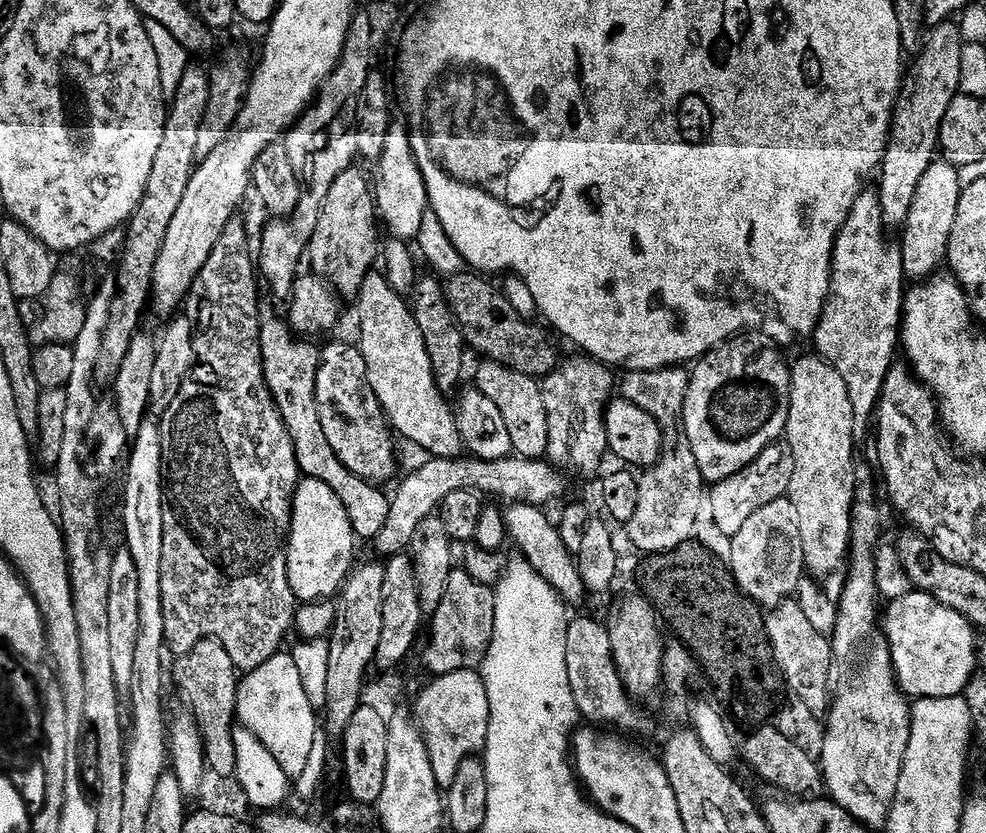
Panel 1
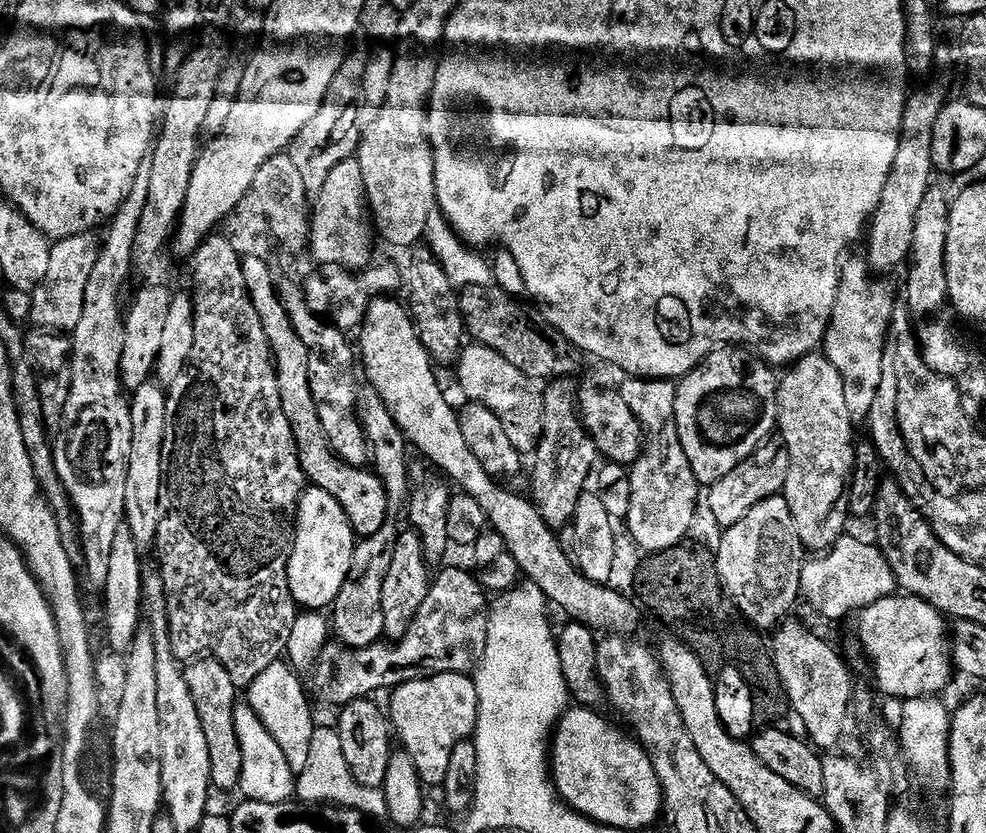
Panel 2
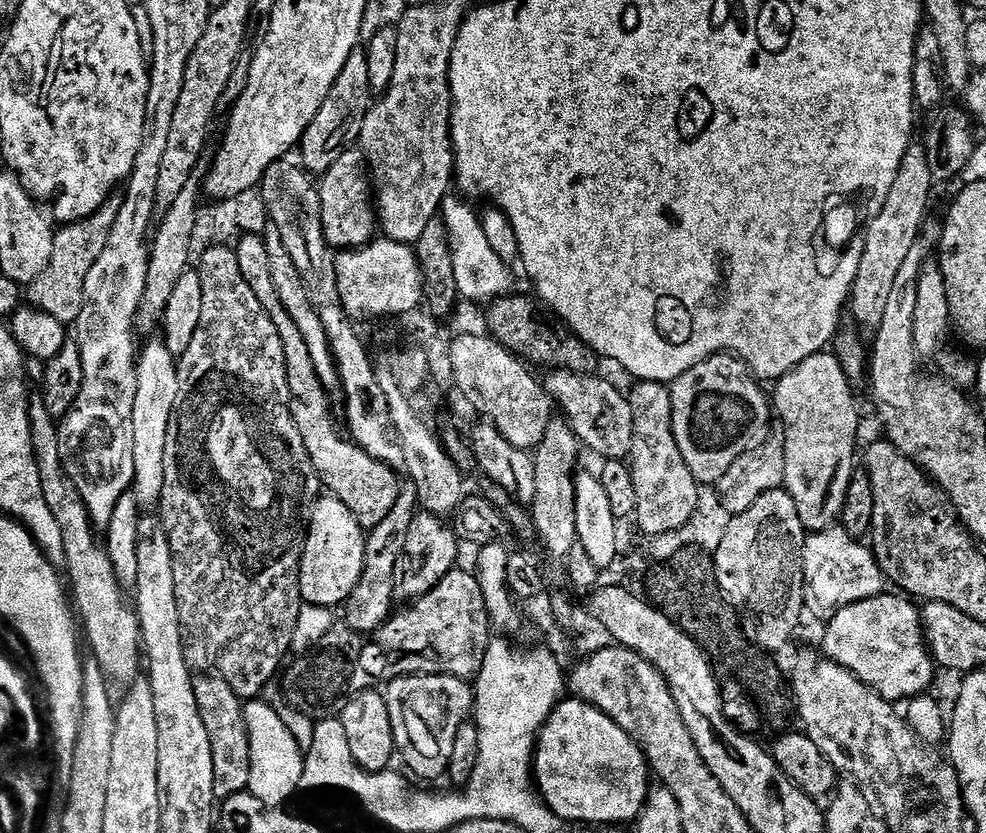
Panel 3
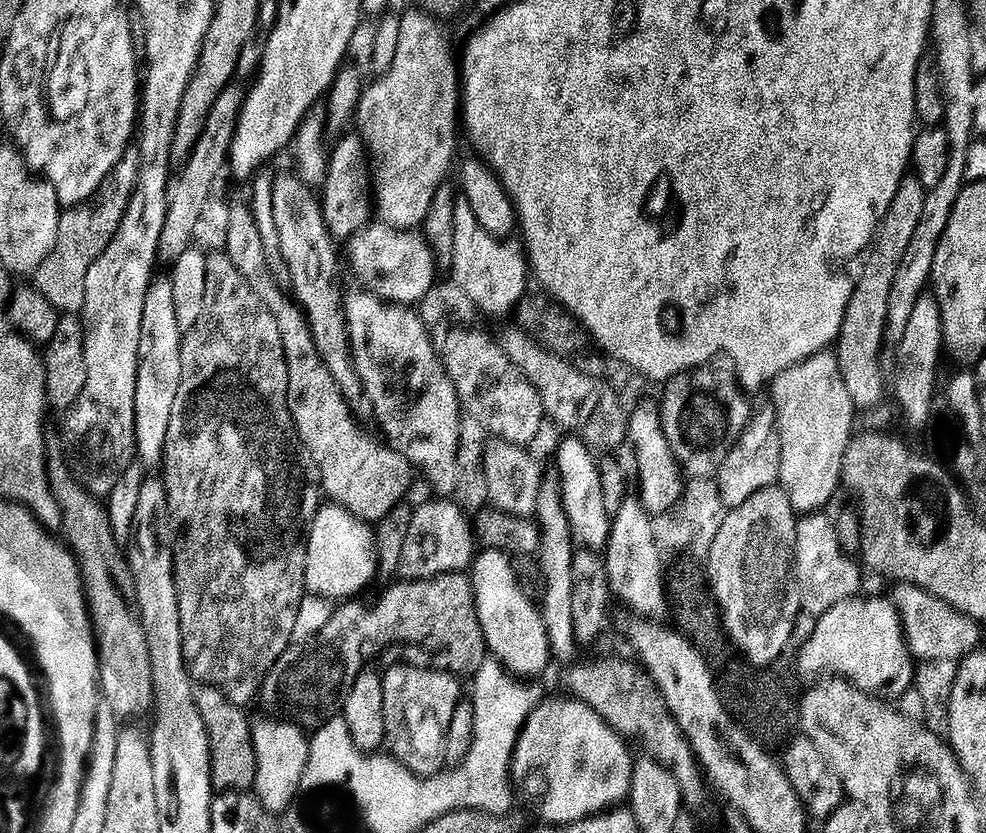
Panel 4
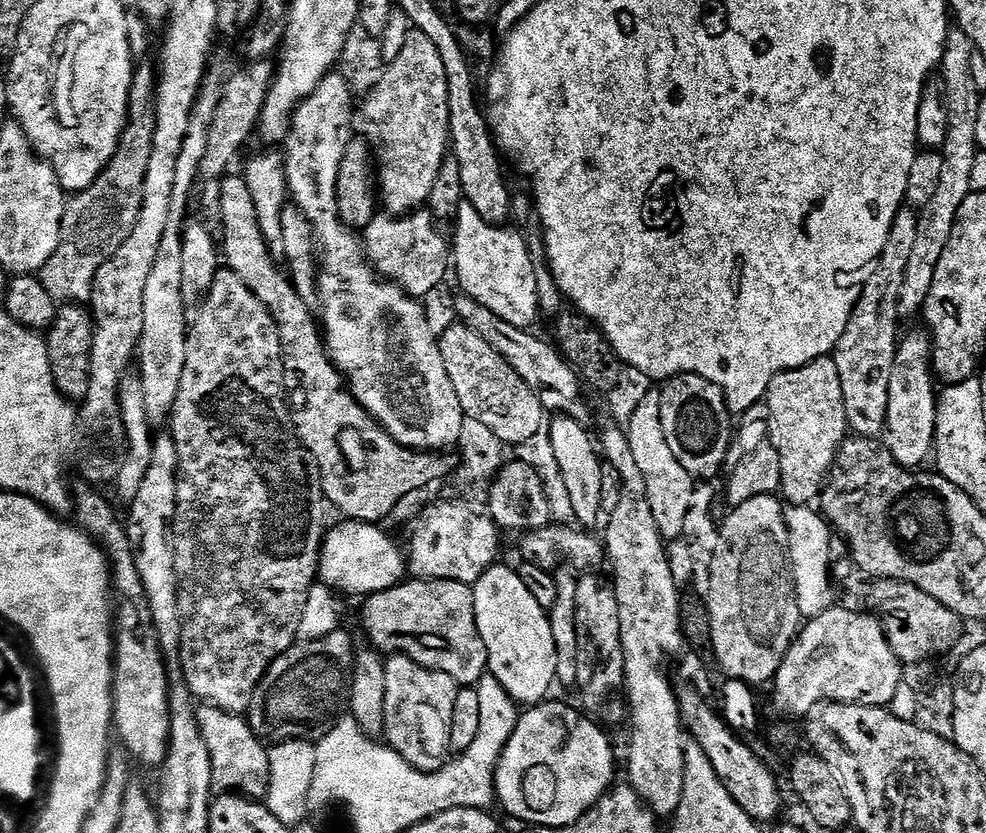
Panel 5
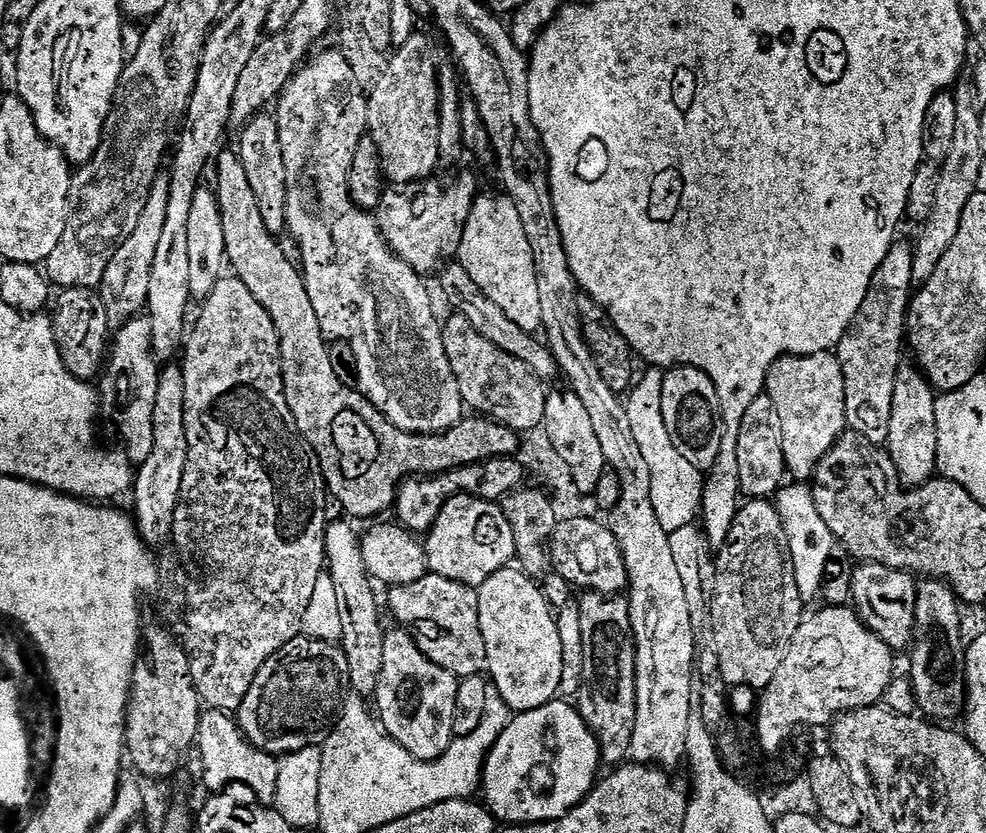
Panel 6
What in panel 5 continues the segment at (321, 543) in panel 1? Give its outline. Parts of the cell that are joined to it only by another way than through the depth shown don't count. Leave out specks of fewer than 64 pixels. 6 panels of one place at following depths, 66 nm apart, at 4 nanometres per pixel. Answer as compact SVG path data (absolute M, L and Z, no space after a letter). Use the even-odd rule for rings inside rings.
M365 520L339 521L327 529L320 549L319 579L333 590L342 588L353 592L359 598L367 598L374 592L393 588L406 576L406 556L400 548L383 532L379 523L368 524Z

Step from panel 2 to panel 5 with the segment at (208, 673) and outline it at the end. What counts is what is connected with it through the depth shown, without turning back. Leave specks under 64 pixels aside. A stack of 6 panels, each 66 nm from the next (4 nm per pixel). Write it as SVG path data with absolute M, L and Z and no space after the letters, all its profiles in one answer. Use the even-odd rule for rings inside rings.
M205 703L197 707L196 717L210 750L212 786L217 793L243 794L249 798L264 798L268 795L270 782L270 762L265 741L256 735L243 715L225 712L214 704Z

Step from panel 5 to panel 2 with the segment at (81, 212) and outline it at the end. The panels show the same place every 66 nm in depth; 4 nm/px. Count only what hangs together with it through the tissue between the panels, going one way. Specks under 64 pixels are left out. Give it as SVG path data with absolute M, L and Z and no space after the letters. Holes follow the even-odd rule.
M95 231L76 234L65 240L57 240L50 250L50 267L46 278L32 293L31 323L37 329L57 334L71 334L82 319L82 306L86 306L86 282L98 263L102 247L101 237Z

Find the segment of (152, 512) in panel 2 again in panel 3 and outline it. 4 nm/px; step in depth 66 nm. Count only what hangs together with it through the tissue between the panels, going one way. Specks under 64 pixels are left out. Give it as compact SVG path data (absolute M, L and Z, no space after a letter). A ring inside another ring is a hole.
M152 338L143 345L138 356L136 377L138 394L134 394L134 478L132 488L141 509L152 510L160 503L166 458L166 433L170 430L170 414L174 398L178 398L177 357L170 354L163 338Z

